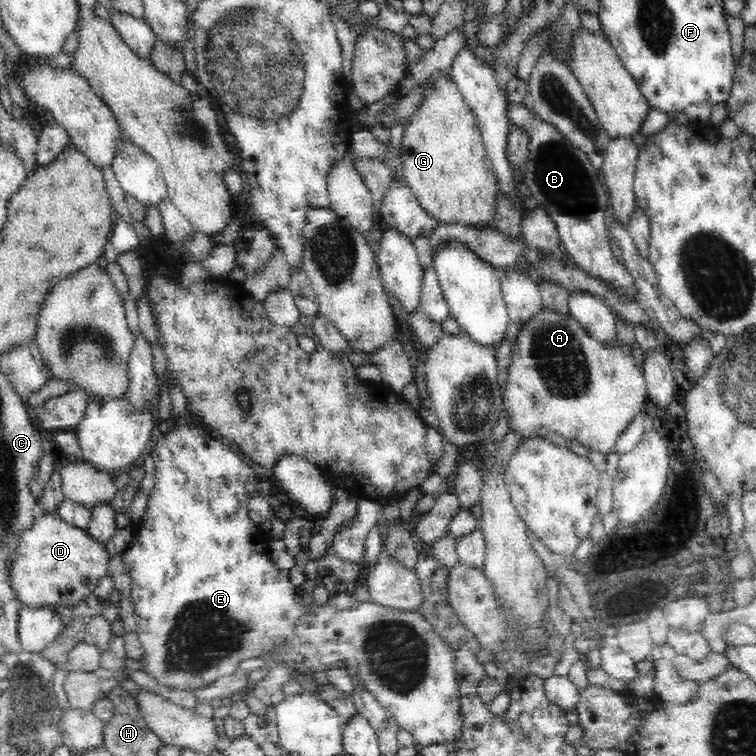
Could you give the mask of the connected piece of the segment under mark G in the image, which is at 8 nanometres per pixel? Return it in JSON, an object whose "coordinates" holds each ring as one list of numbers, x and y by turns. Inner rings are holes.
{"coordinates":[[435,72,434,77,435,89,407,118,401,140,405,181,434,226,458,223,476,229,492,227,499,186,477,125,477,116,454,80,440,72]]}

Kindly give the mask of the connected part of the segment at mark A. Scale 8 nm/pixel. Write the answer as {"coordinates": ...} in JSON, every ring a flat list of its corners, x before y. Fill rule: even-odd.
{"coordinates":[[540,310,540,314,528,322,526,326,519,328,515,346,511,348,511,363,508,368,508,378,503,394,503,408,507,411,507,420,510,430,518,433,520,436,532,437,537,432,538,429,545,428,552,431,555,435,563,436,569,442,574,440,583,444,586,448,590,450,598,450,602,454,607,455,611,453,618,440,618,436,622,434,628,427,629,424,643,412,643,407,649,401,647,398,647,385,644,377,643,367,638,365,632,356,631,349,622,344,619,340,617,343,613,344,613,347,602,347,599,346,598,341,590,338,590,335,586,334,586,331,582,329,582,326,571,316,563,316,562,314,557,314,556,312,551,312,550,310]]}

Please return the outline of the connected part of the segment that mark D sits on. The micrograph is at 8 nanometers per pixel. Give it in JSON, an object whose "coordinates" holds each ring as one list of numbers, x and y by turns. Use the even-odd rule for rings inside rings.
{"coordinates":[[45,513,34,526,22,532,18,540,17,558,9,571,17,599,30,608,66,605,76,607,92,595,102,576,108,572,110,555,105,543,96,540,85,530,61,520,57,513]]}

